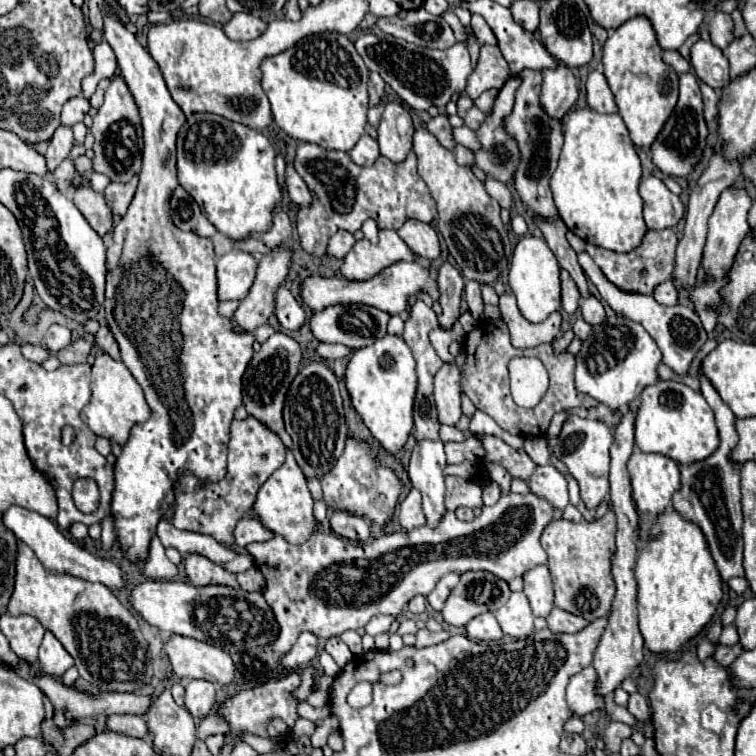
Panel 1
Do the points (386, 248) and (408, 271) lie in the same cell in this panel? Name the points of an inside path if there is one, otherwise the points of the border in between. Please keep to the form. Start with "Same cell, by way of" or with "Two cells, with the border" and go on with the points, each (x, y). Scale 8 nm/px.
Two cells, with the border (375, 276), (384, 268), (388, 268), (388, 266), (396, 262), (401, 262), (402, 260), (414, 261), (417, 259)

